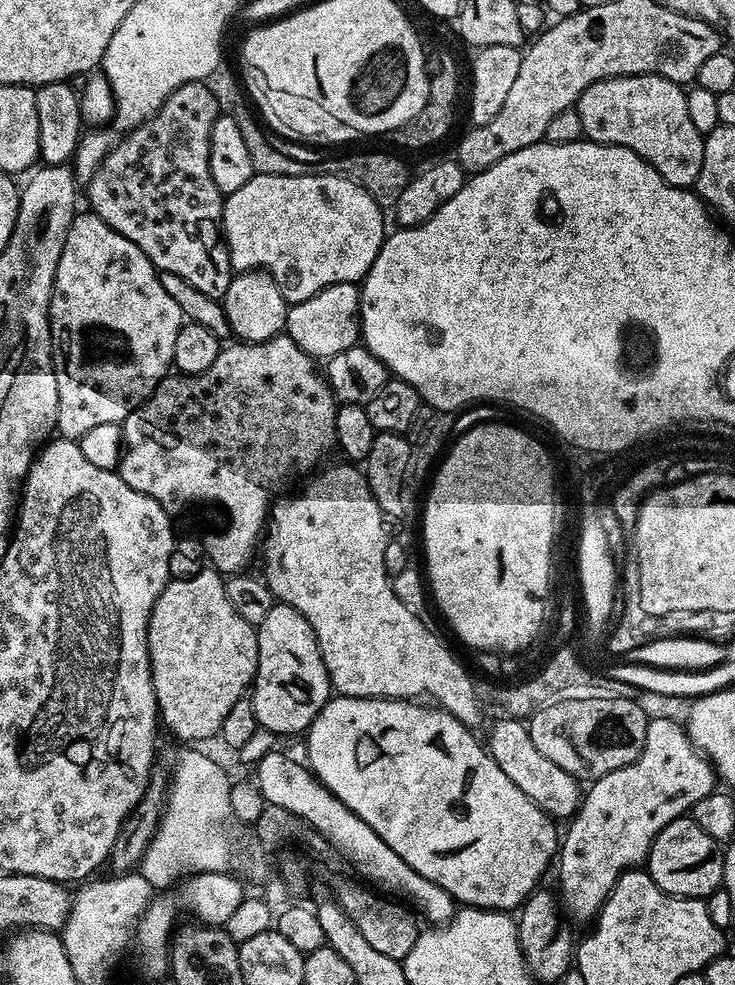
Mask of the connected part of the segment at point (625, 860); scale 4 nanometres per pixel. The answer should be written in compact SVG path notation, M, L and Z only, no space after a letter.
M668 716L649 719L646 742L642 754L630 766L622 770L610 770L602 778L587 785L586 795L581 799L575 816L567 821L568 833L563 833L558 844L558 868L560 864L560 888L558 896L562 908L569 917L576 920L595 921L600 908L618 882L621 872L636 870L647 861L654 838L670 822L691 813L698 801L706 798L717 787L718 777L712 761L692 745L685 725Z

